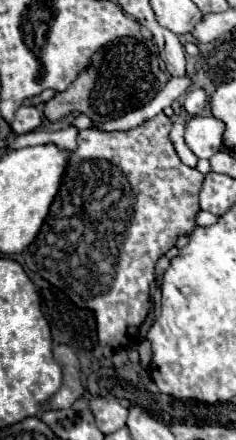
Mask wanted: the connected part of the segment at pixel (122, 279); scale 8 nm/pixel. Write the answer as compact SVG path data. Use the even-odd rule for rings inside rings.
M159 113L155 119L135 127L131 131L93 131L85 129L77 135L77 151L69 155L65 177L59 193L53 199L49 215L41 225L35 241L29 245L29 253L37 265L37 273L59 287L73 305L89 309L97 321L97 345L91 351L95 359L109 357L119 347L133 343L143 319L152 308L150 284L154 281L155 263L177 241L179 235L195 229L195 215L199 213L199 191L203 175L197 169L189 169L177 157L177 151L169 137L171 119Z

